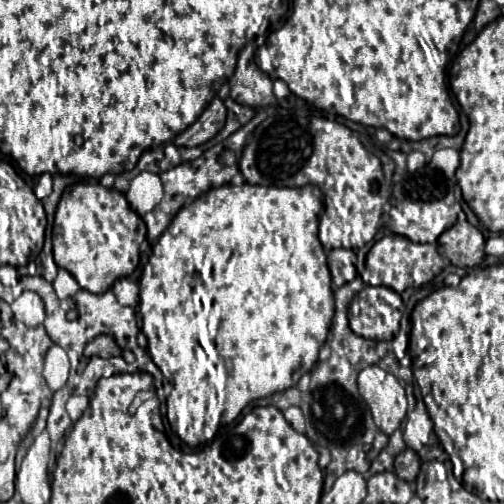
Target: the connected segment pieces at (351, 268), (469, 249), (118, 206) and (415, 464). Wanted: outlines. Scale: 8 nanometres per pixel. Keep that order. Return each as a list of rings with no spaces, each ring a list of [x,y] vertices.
[[[333,249],[327,254],[332,283],[341,287],[357,277],[357,270],[351,260],[351,249]]]
[[[457,221],[437,239],[438,252],[455,267],[475,267],[485,257],[485,239],[477,227]]]
[[[99,183],[67,185],[53,221],[53,255],[61,269],[67,269],[81,289],[103,293],[121,277],[135,271],[141,243],[147,237],[143,219],[131,209],[125,195],[105,189]]]
[[[405,449],[405,451],[399,453],[397,459],[395,459],[395,473],[397,473],[403,481],[411,483],[411,481],[415,481],[415,477],[417,477],[419,473],[419,465],[421,465],[419,455],[417,455],[413,449]]]

